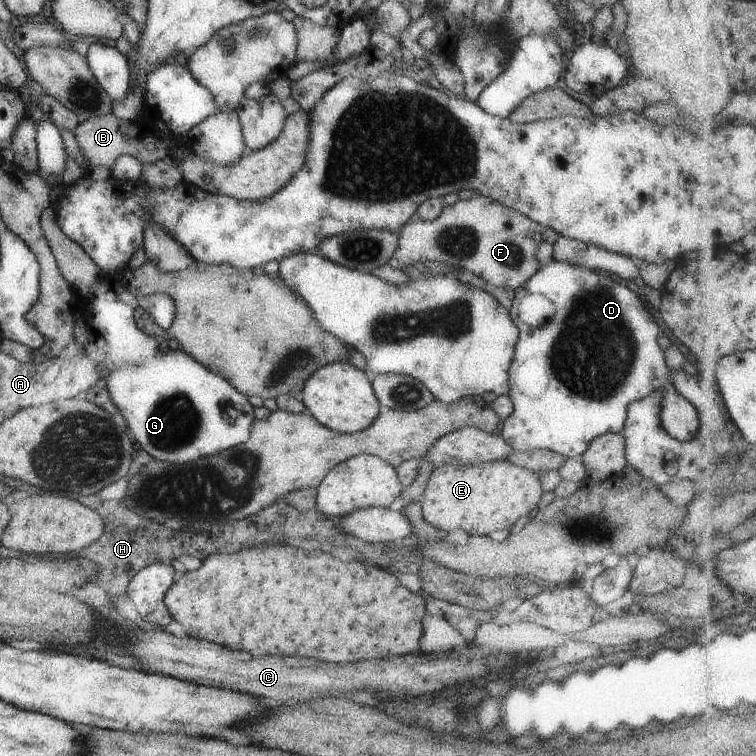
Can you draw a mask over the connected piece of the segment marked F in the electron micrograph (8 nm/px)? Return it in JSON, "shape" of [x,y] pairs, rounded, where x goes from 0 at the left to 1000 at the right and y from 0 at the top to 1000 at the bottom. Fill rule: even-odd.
{"shape":[[[630,258],[620,265],[606,265],[598,272],[587,271],[583,283],[573,294],[549,291],[529,303],[526,320],[520,337],[511,345],[519,356],[532,357],[550,347],[581,345],[591,352],[618,357],[639,368],[649,378],[665,378],[681,384],[713,354],[706,341],[710,324],[717,320],[717,300],[676,275],[648,265],[644,259]]]}

